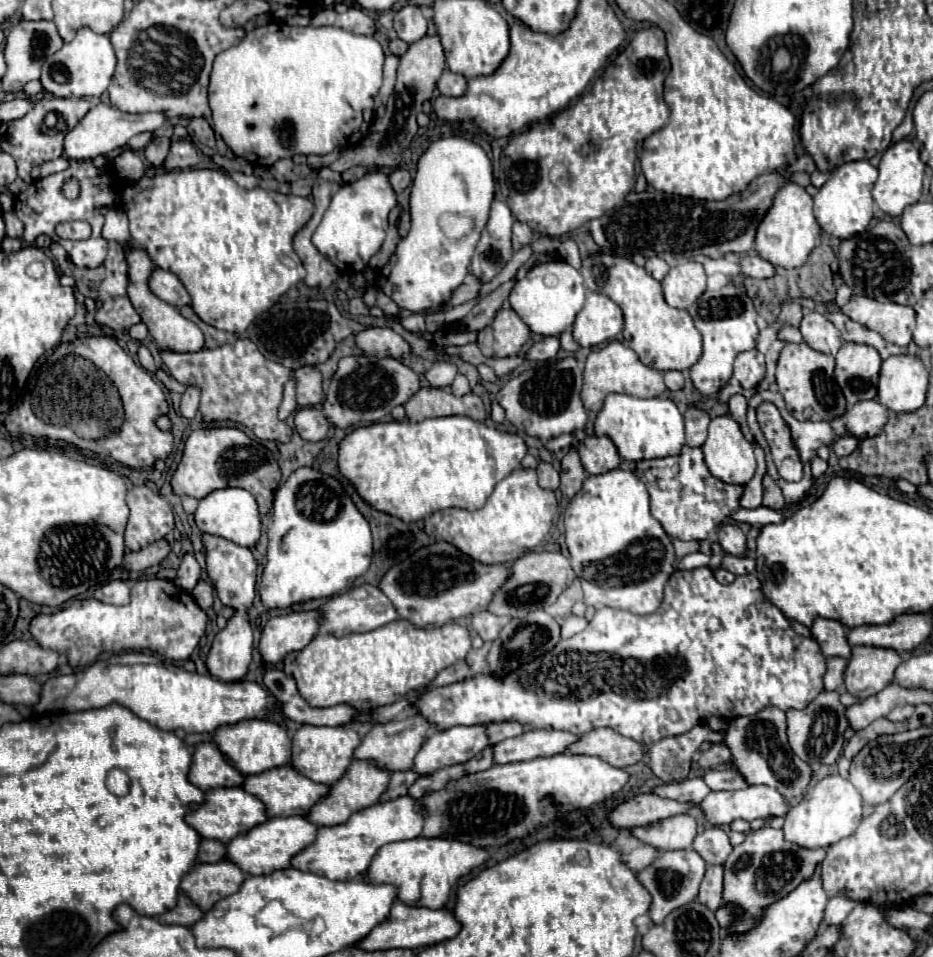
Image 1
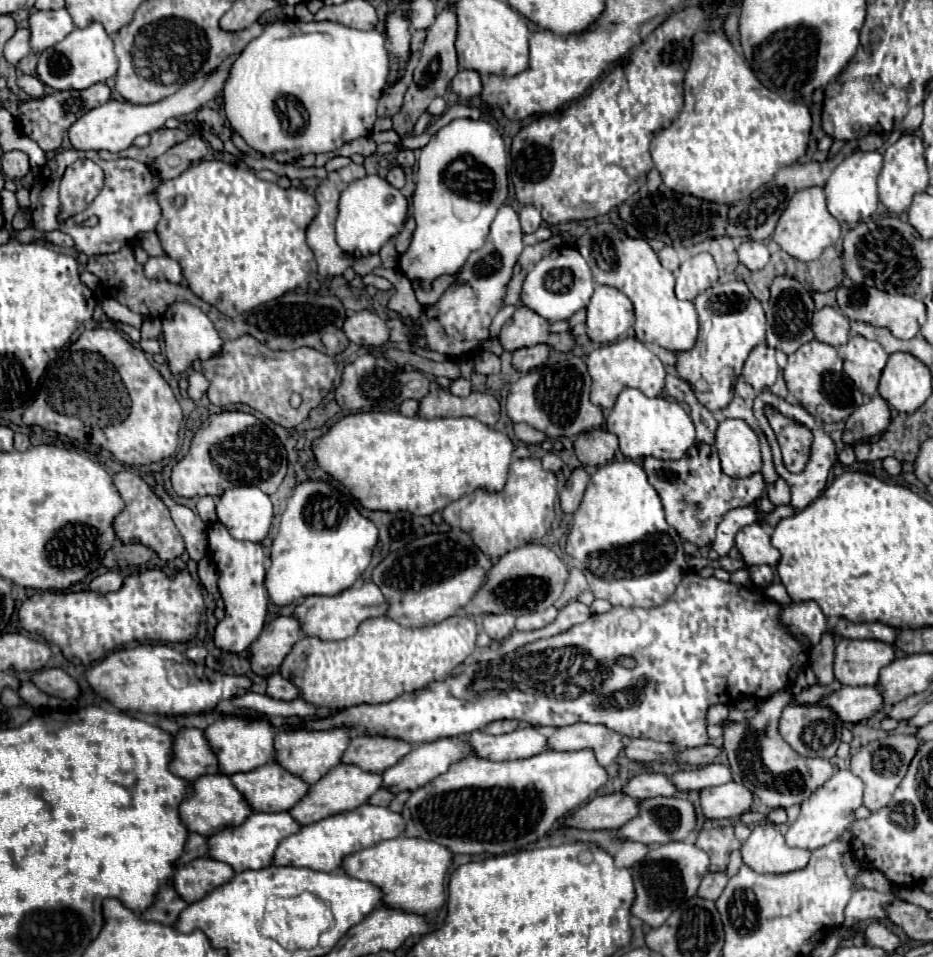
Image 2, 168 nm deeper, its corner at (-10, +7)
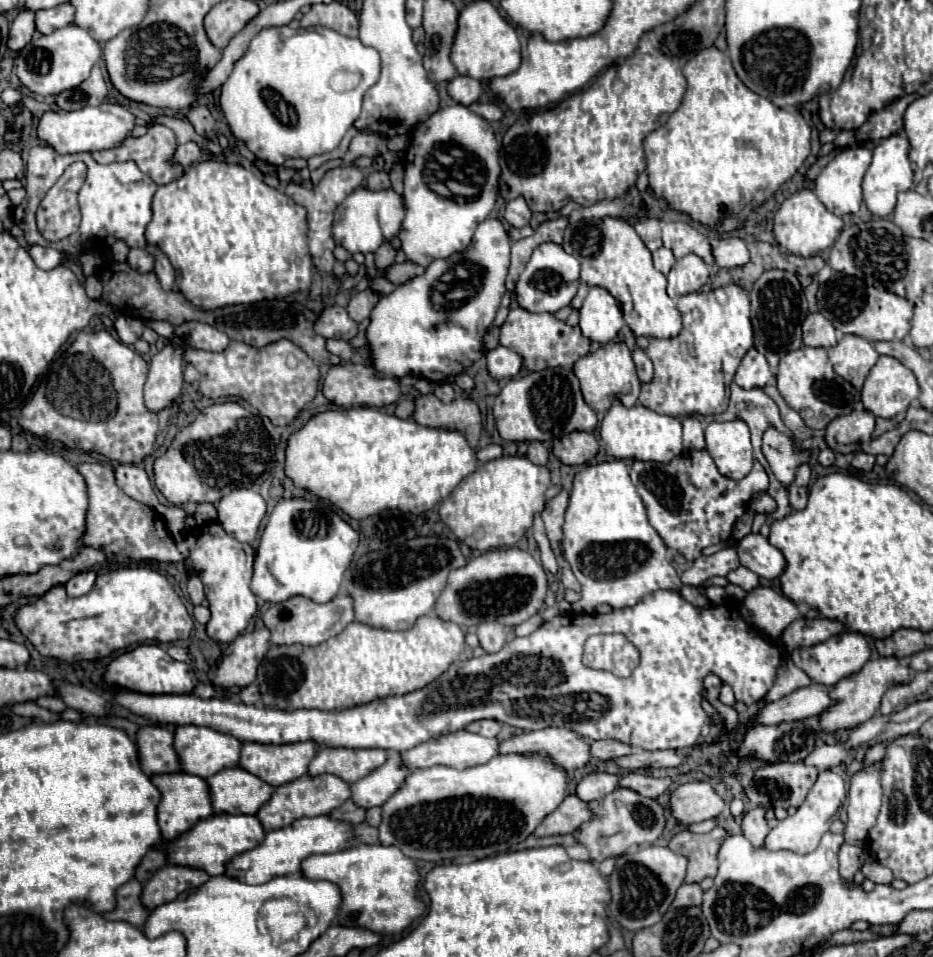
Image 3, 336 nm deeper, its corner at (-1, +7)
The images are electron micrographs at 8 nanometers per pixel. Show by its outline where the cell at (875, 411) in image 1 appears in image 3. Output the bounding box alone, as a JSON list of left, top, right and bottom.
[826,410,876,452]

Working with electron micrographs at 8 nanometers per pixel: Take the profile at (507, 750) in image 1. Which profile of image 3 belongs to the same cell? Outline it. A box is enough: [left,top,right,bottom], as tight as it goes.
[402,730,500,768]

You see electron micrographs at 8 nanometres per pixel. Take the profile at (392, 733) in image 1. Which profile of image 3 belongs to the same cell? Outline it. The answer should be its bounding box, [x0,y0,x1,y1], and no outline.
[308,746,386,782]

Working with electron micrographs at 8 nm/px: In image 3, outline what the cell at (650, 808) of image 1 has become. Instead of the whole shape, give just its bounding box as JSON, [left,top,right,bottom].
[534,794,594,836]

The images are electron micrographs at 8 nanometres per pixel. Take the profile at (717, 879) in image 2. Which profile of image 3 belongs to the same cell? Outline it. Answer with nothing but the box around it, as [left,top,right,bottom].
[674,884,702,908]

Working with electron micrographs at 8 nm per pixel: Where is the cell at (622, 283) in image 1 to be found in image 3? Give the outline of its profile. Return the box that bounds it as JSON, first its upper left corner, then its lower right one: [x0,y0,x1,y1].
[562,216,682,338]

